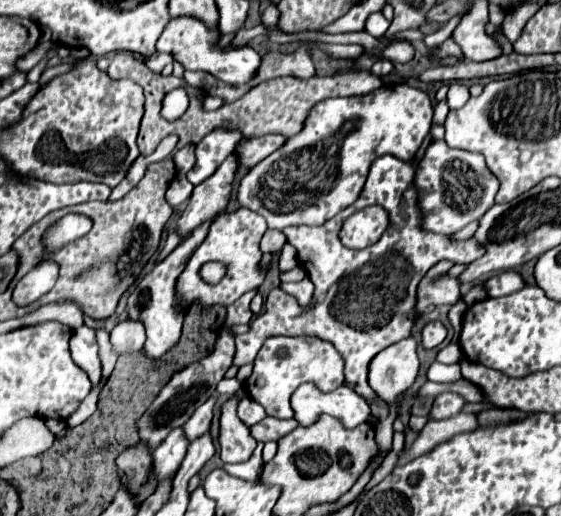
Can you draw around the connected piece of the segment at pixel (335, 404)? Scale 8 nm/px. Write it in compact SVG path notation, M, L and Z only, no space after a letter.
M304 383L292 395L292 409L294 419L300 425L310 425L318 419L320 413L328 413L340 419L348 429L364 423L370 415L368 403L350 385L322 393L318 387L314 387L314 383Z

